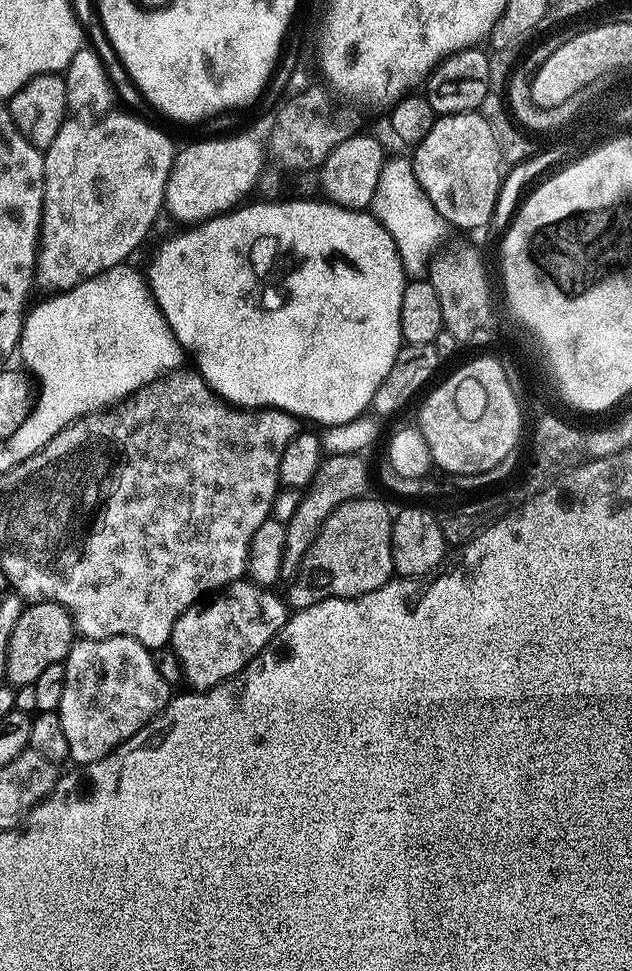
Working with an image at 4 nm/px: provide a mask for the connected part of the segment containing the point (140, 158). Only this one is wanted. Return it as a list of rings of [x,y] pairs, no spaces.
[[[113,110],[99,118],[93,119],[93,124],[79,124],[76,118],[65,119],[64,125],[58,130],[54,142],[44,152],[44,223],[40,226],[40,246],[36,258],[36,269],[38,280],[41,285],[49,284],[52,290],[63,290],[73,288],[114,266],[125,263],[129,259],[128,255],[143,242],[148,236],[148,231],[156,224],[160,212],[165,211],[164,195],[166,194],[166,182],[170,178],[172,163],[176,157],[177,145],[172,145],[172,140],[160,128],[155,128],[152,124],[147,124],[144,120],[139,120],[136,114],[131,111]]]

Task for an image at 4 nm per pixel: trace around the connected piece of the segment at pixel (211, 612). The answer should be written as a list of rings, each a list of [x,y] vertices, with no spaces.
[[[247,578],[235,580],[211,598],[190,605],[180,615],[178,622],[174,622],[170,641],[170,648],[176,653],[177,661],[180,663],[183,679],[188,679],[192,683],[191,687],[197,692],[206,692],[209,688],[217,688],[231,680],[275,638],[278,630],[282,630],[282,626],[288,621],[289,615],[289,605],[281,593],[279,596],[276,590],[254,584]]]

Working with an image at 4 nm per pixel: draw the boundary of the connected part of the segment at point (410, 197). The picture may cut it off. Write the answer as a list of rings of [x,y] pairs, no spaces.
[[[407,155],[385,159],[382,174],[378,174],[378,190],[374,190],[374,198],[370,211],[377,223],[394,238],[396,249],[403,264],[420,264],[428,247],[438,238],[442,240],[440,231],[444,229],[441,220],[432,215],[422,199],[422,191],[412,173],[412,161]]]

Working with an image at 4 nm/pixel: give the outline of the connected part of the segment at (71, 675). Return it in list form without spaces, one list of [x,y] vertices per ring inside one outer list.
[[[129,636],[77,639],[63,665],[66,687],[58,711],[73,765],[92,764],[110,754],[168,705],[170,684],[158,672],[153,653]]]

